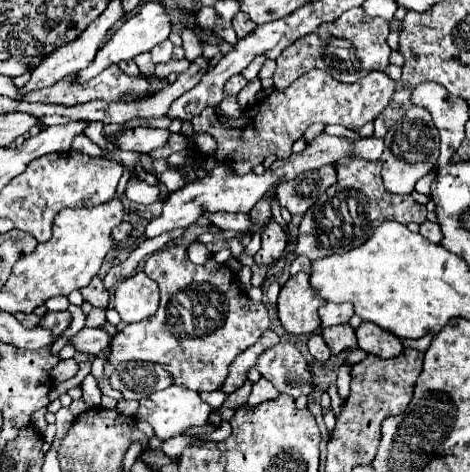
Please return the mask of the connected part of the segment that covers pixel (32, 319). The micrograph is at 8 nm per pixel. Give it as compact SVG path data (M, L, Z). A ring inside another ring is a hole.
M42 304L42 306L38 306L38 310L34 310L34 312L30 312L30 314L16 314L16 318L18 318L18 322L20 322L22 326L34 328L34 326L40 322L40 318L44 316L44 312L46 312L46 306Z

